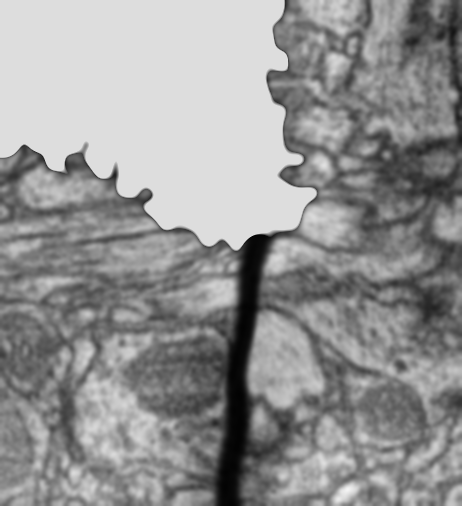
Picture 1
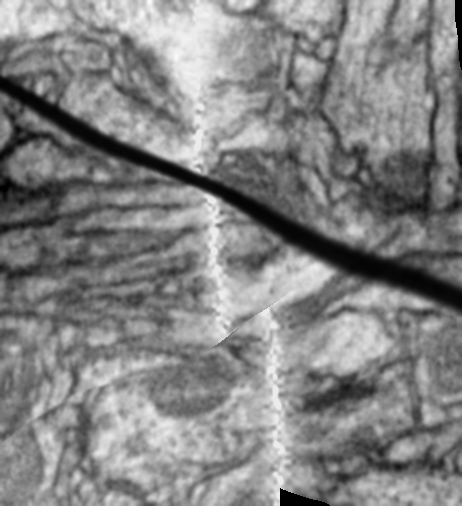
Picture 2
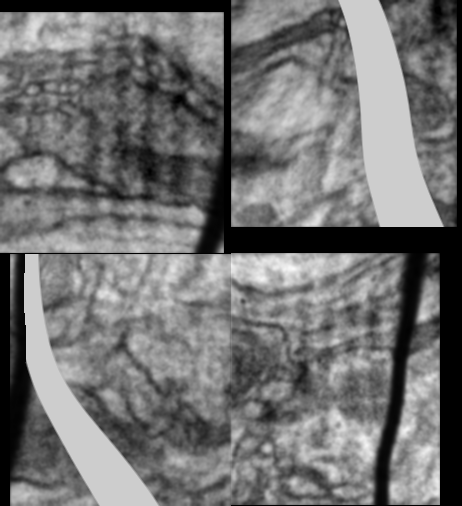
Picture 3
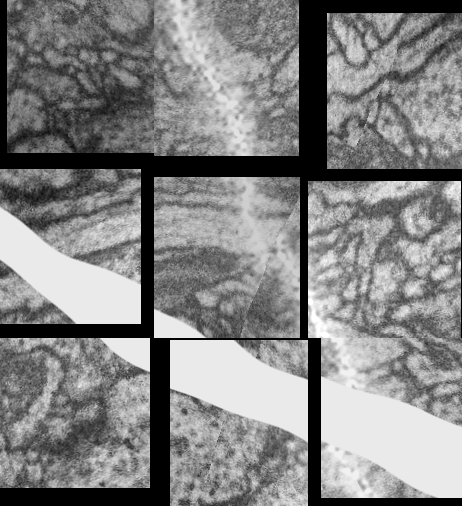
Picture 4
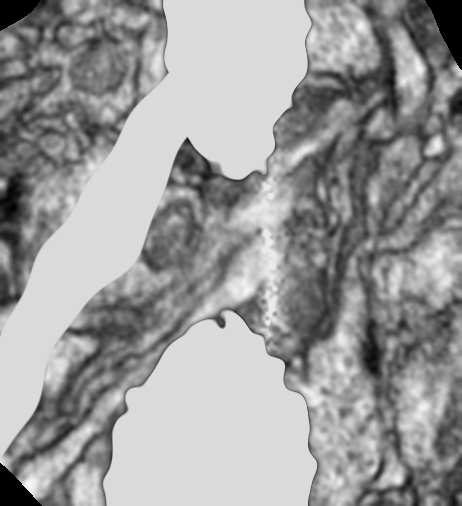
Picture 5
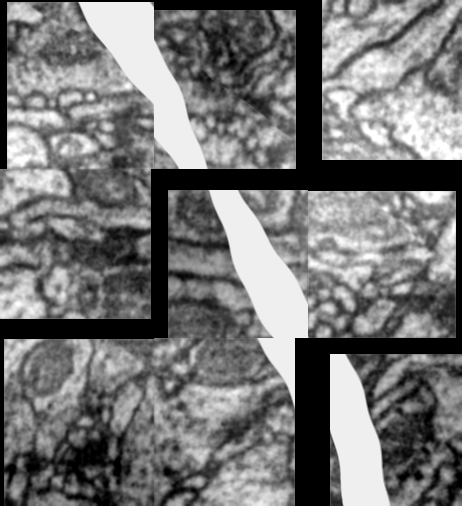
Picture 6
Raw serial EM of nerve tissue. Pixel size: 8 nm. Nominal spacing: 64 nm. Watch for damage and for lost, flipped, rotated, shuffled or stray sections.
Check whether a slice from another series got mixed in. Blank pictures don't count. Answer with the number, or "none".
none

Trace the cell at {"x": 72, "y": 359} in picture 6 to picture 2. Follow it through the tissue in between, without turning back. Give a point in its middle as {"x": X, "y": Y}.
{"x": 8, "y": 364}

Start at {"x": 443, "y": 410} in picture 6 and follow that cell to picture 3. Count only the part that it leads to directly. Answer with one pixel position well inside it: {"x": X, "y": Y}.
{"x": 282, "y": 105}

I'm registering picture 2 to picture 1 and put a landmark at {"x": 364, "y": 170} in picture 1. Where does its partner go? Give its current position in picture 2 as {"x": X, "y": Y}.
{"x": 348, "y": 196}

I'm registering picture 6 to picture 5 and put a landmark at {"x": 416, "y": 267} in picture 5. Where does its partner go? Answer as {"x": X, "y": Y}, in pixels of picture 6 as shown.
{"x": 428, "y": 394}

